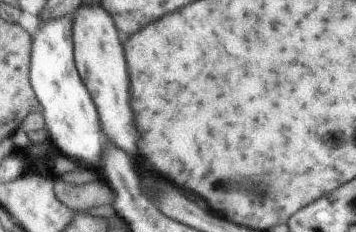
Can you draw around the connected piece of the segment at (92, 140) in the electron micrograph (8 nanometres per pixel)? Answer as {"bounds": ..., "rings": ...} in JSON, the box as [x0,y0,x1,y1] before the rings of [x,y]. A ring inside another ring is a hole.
{"bounds":[29,16,103,167],"rings":[[[59,16],[40,21],[32,35],[29,77],[43,106],[49,141],[65,156],[85,161],[89,167],[101,167],[103,159],[103,127],[96,102],[85,85],[76,62],[73,39],[73,16]]]}

